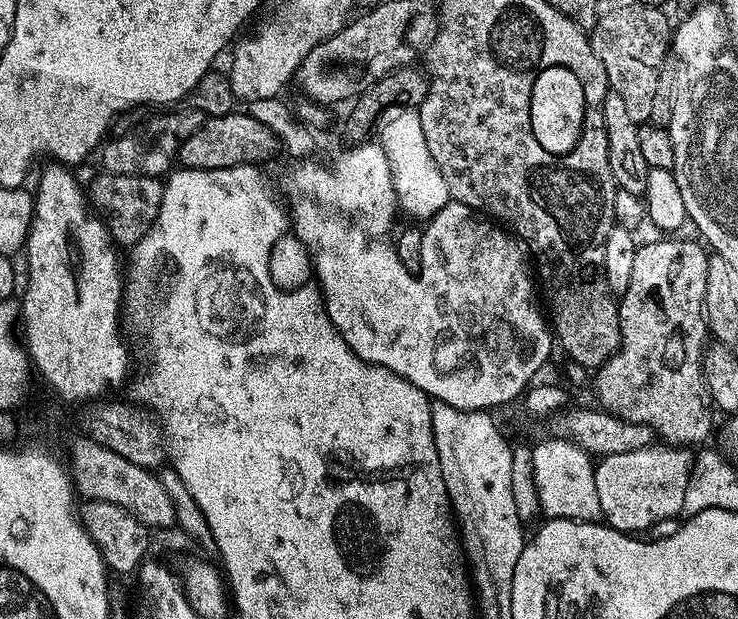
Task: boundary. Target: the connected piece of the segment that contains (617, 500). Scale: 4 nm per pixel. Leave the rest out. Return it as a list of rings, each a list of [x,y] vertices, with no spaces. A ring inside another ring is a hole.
[[[684,446],[656,447],[630,450],[630,454],[610,454],[595,465],[602,520],[608,527],[644,534],[647,528],[683,513],[693,453]]]

